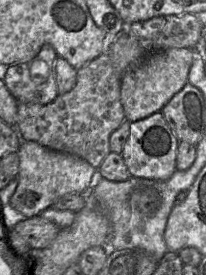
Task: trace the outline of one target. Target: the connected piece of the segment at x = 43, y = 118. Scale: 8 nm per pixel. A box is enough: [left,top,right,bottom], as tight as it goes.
[17,53,125,170]

